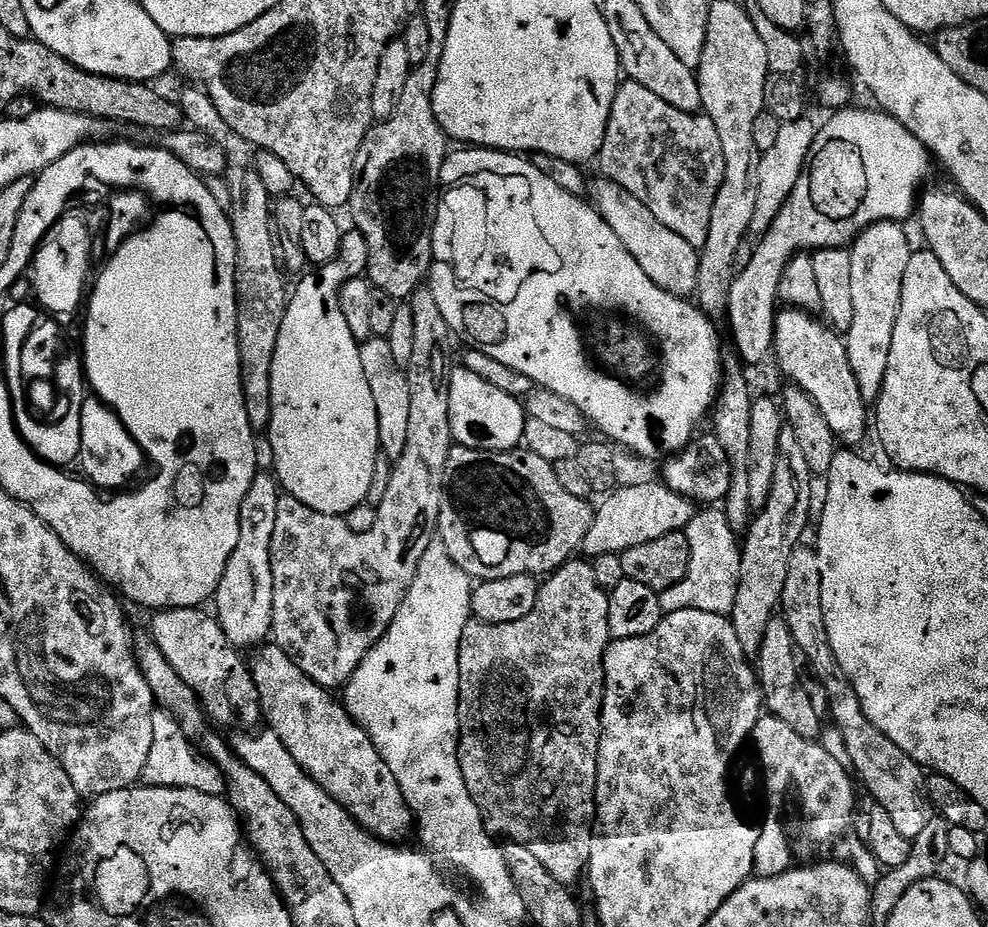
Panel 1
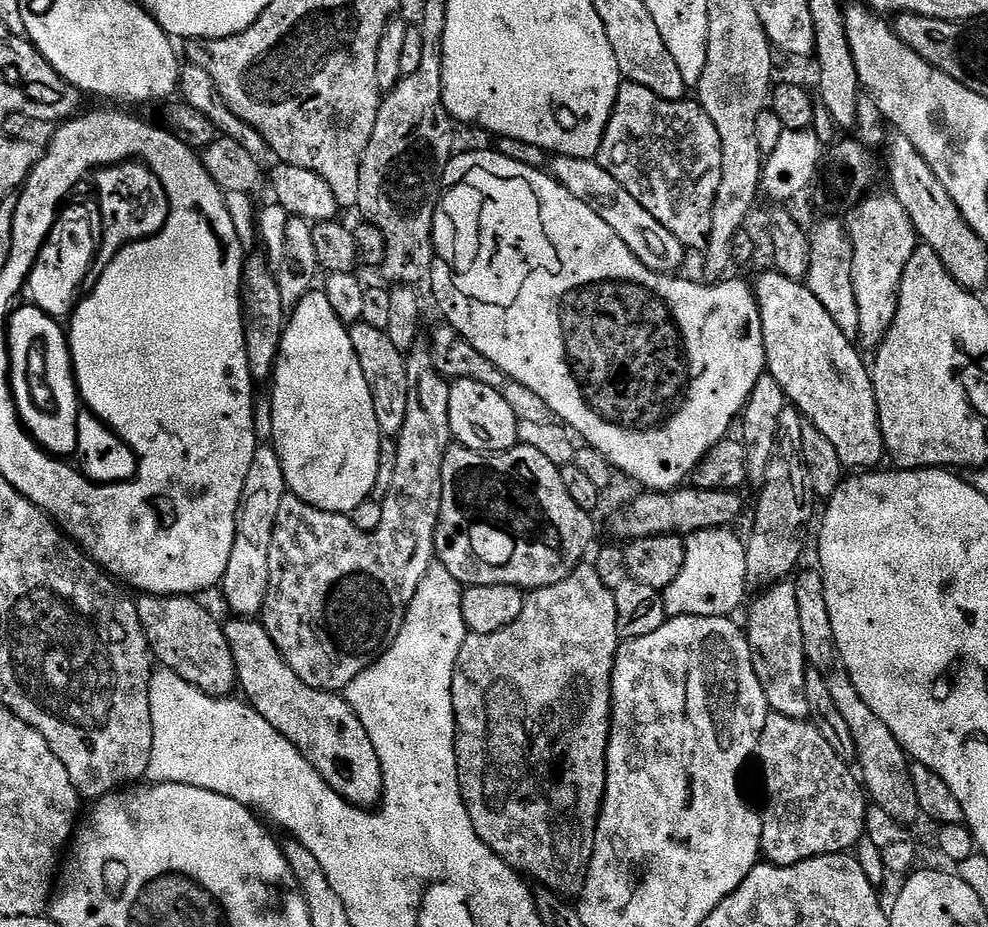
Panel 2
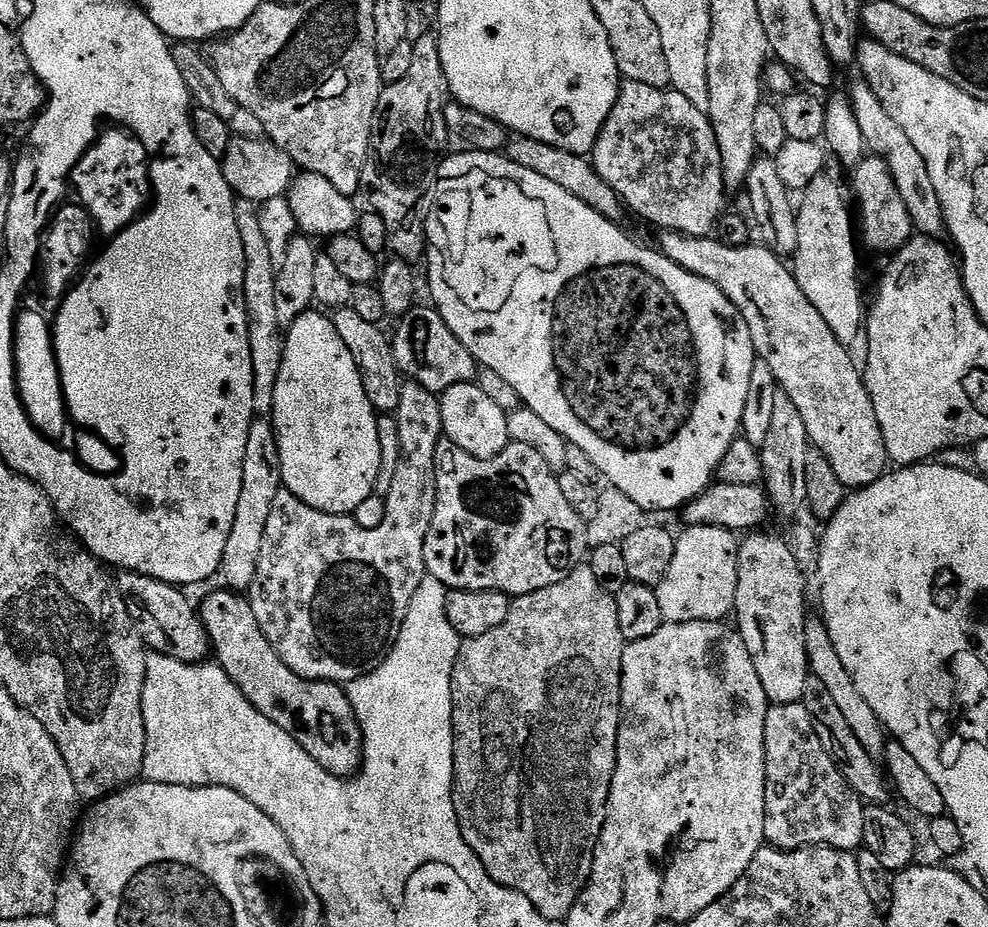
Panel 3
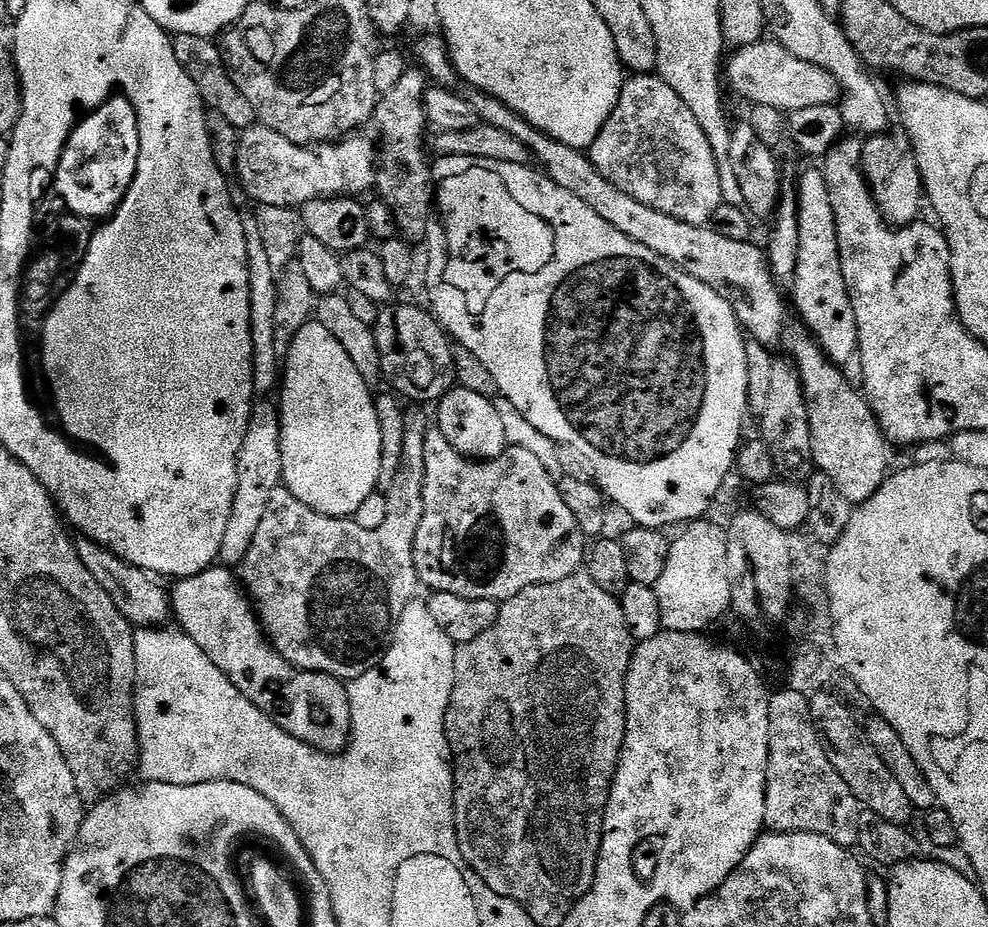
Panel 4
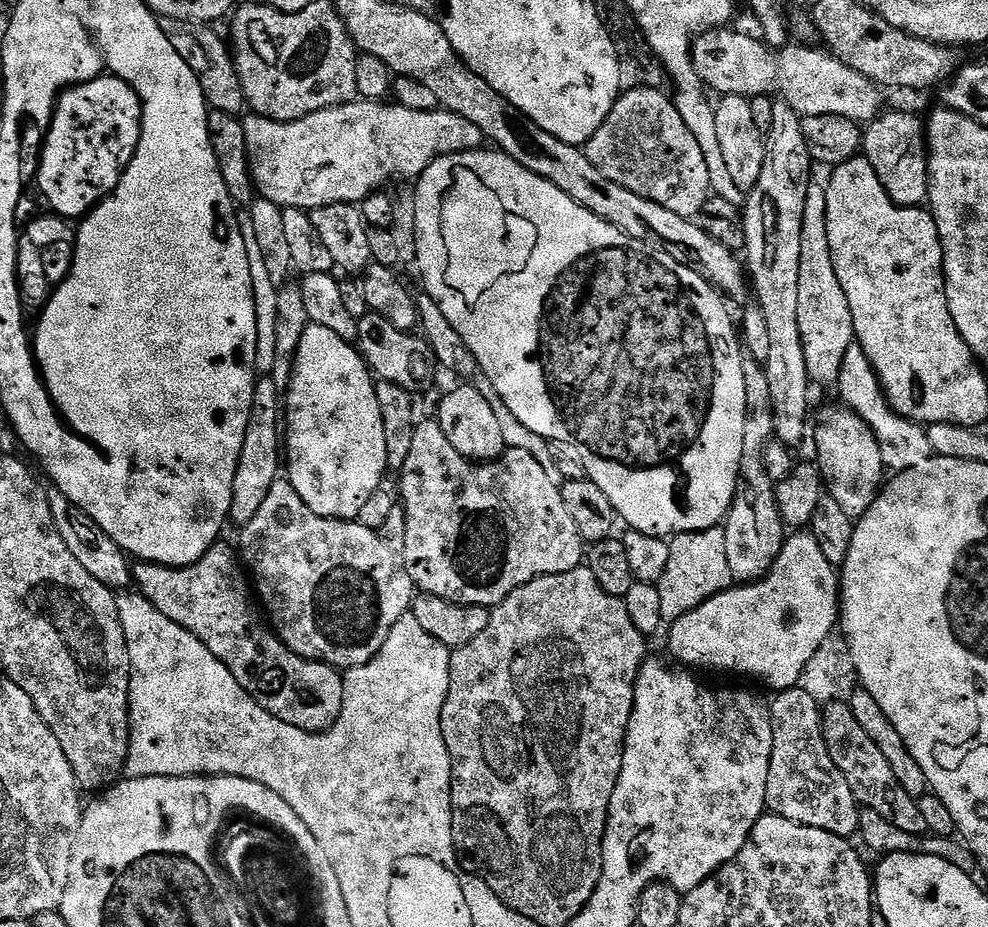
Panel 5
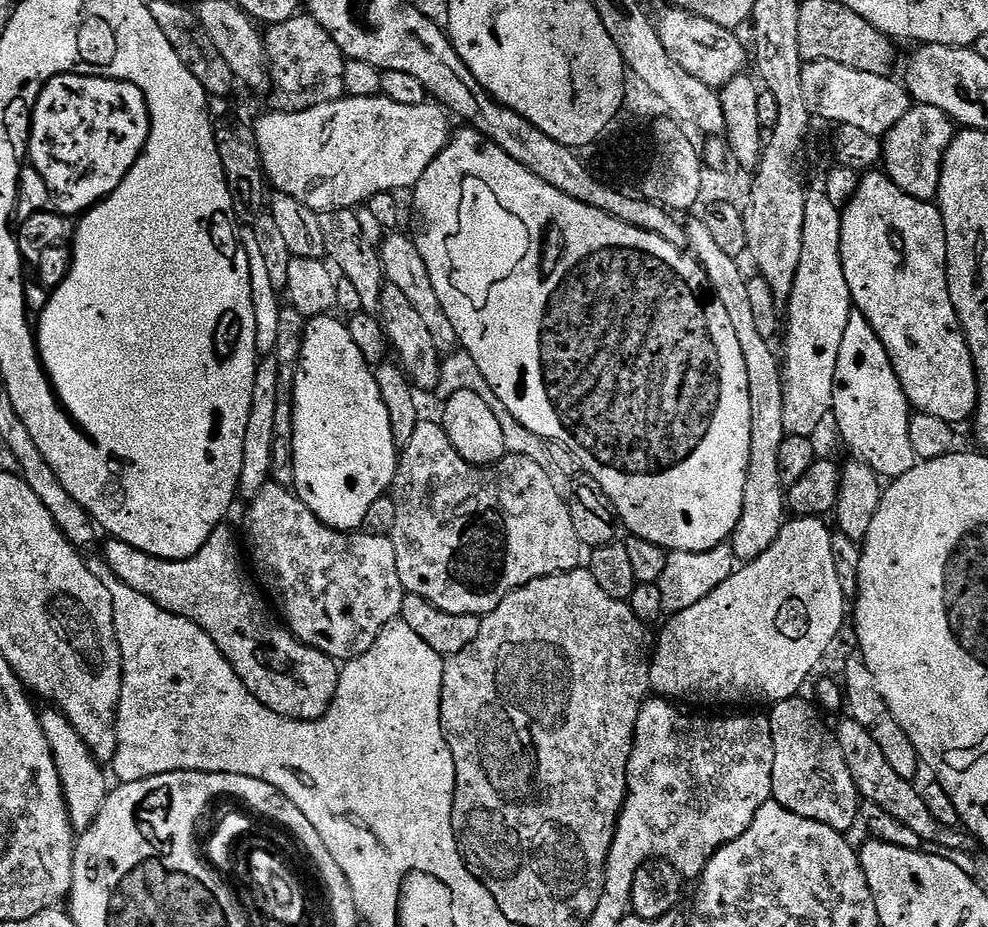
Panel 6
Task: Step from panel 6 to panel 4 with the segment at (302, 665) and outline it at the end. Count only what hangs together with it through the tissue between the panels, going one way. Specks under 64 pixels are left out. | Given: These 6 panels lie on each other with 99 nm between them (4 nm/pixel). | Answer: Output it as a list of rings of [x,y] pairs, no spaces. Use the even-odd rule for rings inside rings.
[[[213,566],[197,576],[175,581],[176,589],[170,592],[170,612],[180,623],[179,631],[198,642],[202,654],[286,734],[319,752],[344,751],[352,739],[352,711],[345,681],[321,672],[304,672],[286,662],[273,648],[245,589],[228,572],[227,567]]]

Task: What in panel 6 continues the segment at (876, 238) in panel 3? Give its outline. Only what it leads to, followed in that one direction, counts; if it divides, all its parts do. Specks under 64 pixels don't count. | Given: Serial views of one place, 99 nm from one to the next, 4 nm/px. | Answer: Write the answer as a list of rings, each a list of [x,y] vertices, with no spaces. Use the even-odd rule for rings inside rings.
[[[913,103],[912,108],[906,114],[902,114],[897,124],[882,137],[882,168],[888,177],[908,196],[919,200],[931,201],[936,195],[936,187],[940,184],[940,166],[938,161],[943,157],[944,149],[948,147],[948,141],[954,135],[953,125],[938,106],[926,106]]]

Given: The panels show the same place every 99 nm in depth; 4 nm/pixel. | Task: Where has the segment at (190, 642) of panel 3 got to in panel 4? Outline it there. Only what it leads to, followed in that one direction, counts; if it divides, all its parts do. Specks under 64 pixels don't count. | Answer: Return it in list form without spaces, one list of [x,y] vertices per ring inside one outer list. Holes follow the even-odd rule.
[[[80,538],[75,541],[75,545],[78,550],[78,558],[82,558],[82,566],[86,566],[86,570],[90,570],[90,574],[94,574],[98,586],[102,586],[102,590],[106,590],[106,594],[110,594],[110,602],[114,602],[114,606],[118,606],[118,610],[127,618],[129,624],[141,629],[159,628],[169,623],[169,593],[163,592],[149,573],[135,568],[130,562],[126,562],[118,554],[96,544],[93,540]]]

